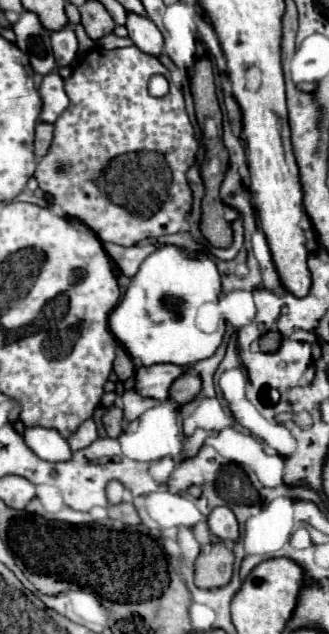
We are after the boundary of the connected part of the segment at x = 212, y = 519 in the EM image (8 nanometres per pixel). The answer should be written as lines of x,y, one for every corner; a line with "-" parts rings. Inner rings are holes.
216,507
208,517
210,531
222,541
236,543
240,539
240,525
236,515
228,507

